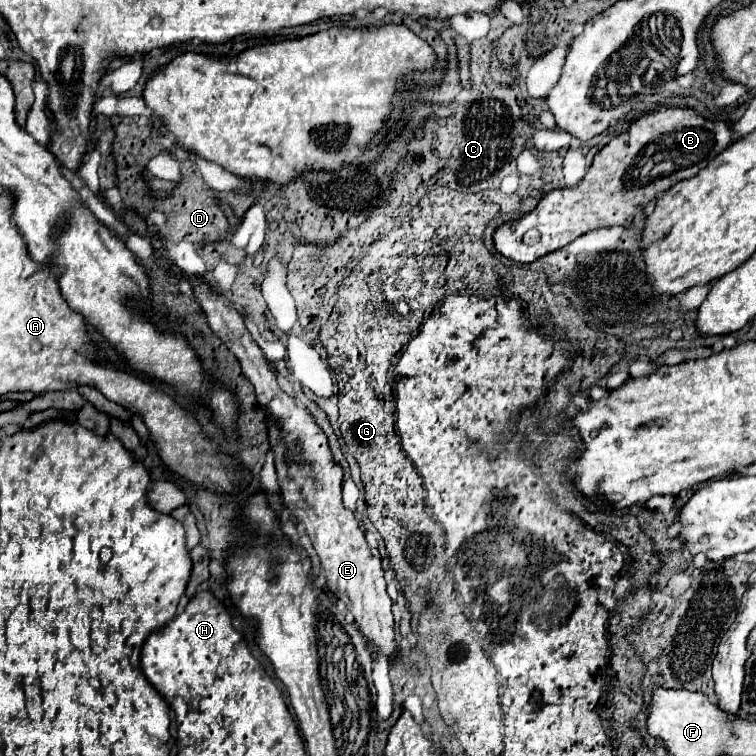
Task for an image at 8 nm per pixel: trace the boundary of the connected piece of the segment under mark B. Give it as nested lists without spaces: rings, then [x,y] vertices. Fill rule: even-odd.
[[[658,106],[658,108],[650,110],[648,114],[644,114],[640,120],[636,120],[628,132],[622,132],[614,140],[610,140],[594,156],[592,166],[588,168],[586,176],[582,178],[582,182],[576,188],[560,188],[556,192],[552,190],[550,194],[546,194],[540,200],[540,204],[530,214],[524,214],[512,226],[510,224],[500,226],[494,232],[496,250],[510,260],[528,264],[548,252],[568,246],[572,240],[576,240],[578,236],[582,236],[590,230],[604,228],[604,226],[608,228],[608,226],[616,226],[616,224],[630,226],[634,222],[636,214],[640,214],[650,200],[658,198],[658,194],[666,192],[676,182],[692,178],[692,162],[702,170],[708,166],[708,162],[712,158],[716,158],[716,154],[724,152],[730,144],[732,144],[732,124],[728,120],[706,120],[696,110],[686,108],[686,106]],[[658,164],[668,166],[670,172],[656,176]]]

